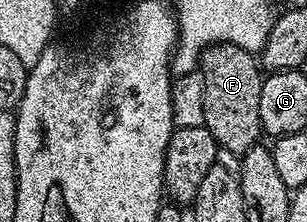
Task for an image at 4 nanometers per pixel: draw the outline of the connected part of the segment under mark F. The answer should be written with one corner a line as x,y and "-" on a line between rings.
214,43
200,54
198,74
204,83
203,126
210,129
223,150
225,147
235,157
243,157
262,139
258,101
262,97
264,79
257,56
233,43

